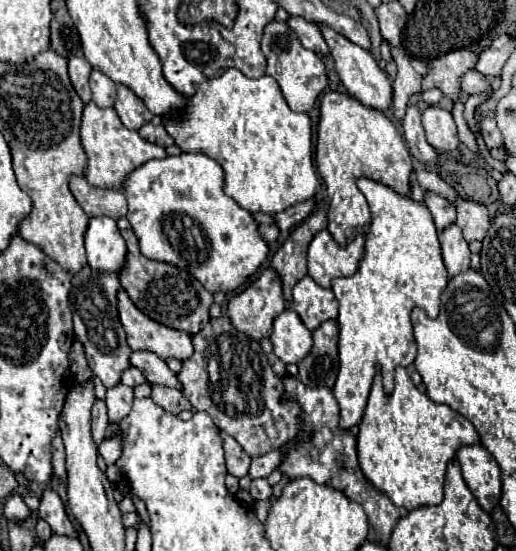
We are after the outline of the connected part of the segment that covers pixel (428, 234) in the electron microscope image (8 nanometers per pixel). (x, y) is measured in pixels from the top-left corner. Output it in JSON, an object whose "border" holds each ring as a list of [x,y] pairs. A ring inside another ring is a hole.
{"border":[[[358,179],[356,185],[368,201],[372,225],[366,235],[366,253],[358,271],[352,277],[332,281],[332,291],[340,303],[340,373],[334,395],[340,405],[341,429],[350,429],[362,421],[376,375],[376,361],[382,363],[382,383],[388,395],[394,389],[396,365],[410,367],[414,363],[417,345],[410,313],[414,307],[420,307],[424,311],[434,311],[434,317],[438,317],[440,295],[448,283],[432,213],[410,197],[402,197],[372,179]]]}

